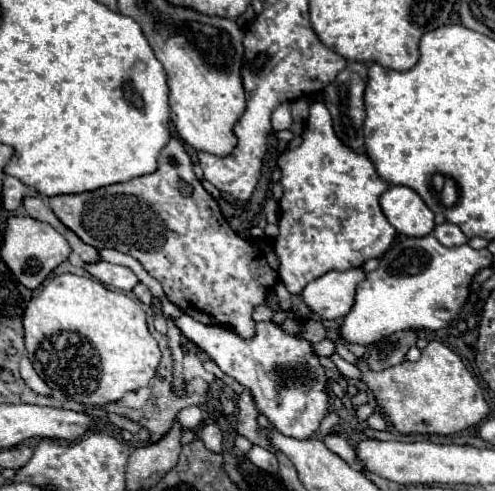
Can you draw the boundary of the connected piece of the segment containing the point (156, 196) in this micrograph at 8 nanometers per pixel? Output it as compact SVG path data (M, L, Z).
M171 138L157 158L157 170L147 176L133 178L123 184L111 184L85 194L53 196L47 198L55 216L73 230L85 244L93 248L113 248L137 258L143 268L161 282L165 296L177 304L185 314L205 326L231 328L241 338L255 334L253 308L269 302L269 294L277 284L279 258L269 238L239 238L225 222L219 204L205 192L201 182L191 170L191 160L183 148L183 142Z

